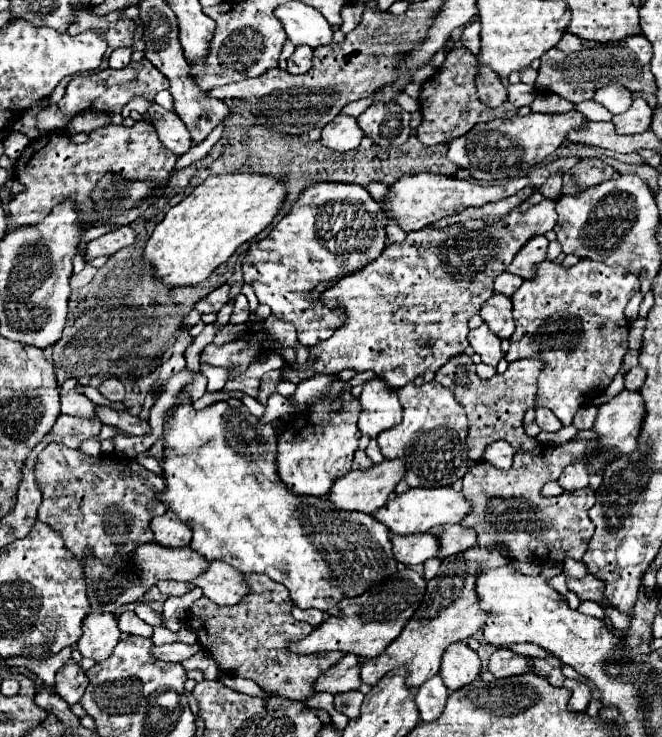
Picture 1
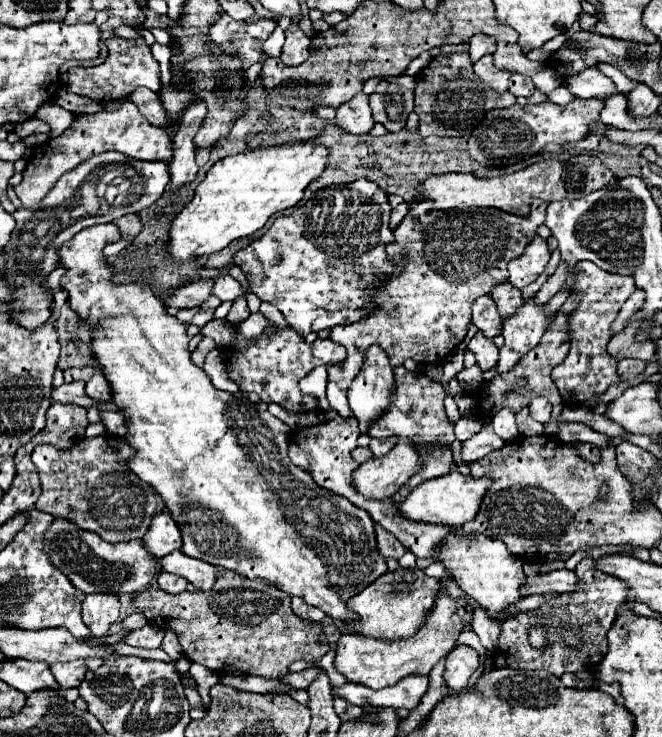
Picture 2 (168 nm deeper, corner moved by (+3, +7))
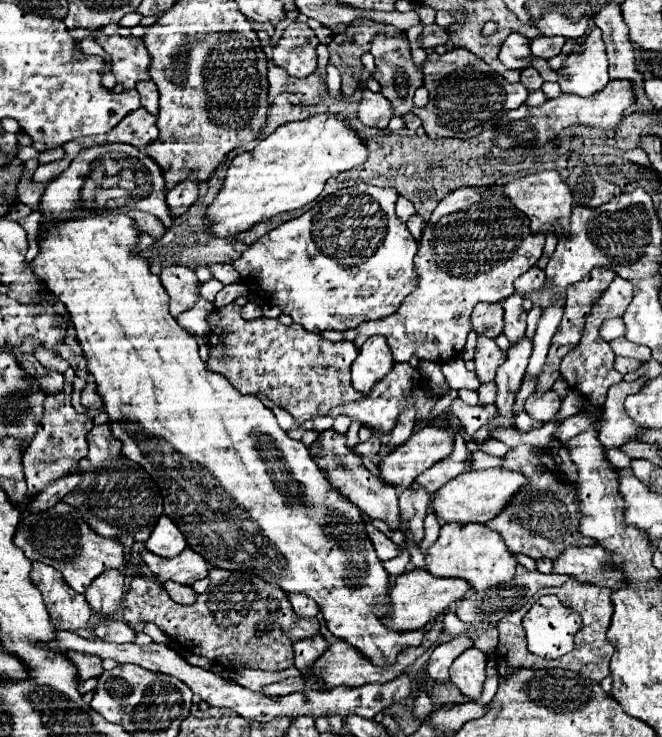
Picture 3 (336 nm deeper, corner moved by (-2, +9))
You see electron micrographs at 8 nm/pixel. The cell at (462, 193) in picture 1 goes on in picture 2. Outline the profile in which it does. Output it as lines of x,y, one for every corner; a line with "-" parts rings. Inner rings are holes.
541,160
537,164
527,166
521,172
495,176
495,178
477,178
473,174
443,174
443,176
429,176
421,186
419,198
433,200
439,210
449,210
459,204
467,206
485,206
485,208
499,208
509,214
529,216
529,206
533,198
541,198
545,202
563,200
565,186
561,180
563,164
557,160

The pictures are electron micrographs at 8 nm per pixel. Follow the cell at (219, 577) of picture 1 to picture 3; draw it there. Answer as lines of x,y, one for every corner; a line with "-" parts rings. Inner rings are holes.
186,546
176,558
162,558
142,548
140,554
144,564
148,564
148,568
156,574
158,582
174,580
192,586
196,580
208,576
208,562
204,562
204,558
196,554
190,546

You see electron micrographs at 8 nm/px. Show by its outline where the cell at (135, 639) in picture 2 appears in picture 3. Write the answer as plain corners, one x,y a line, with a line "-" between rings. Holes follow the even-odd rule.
104,620
102,624
98,624
94,628
96,636
102,638
102,640
108,640
108,642
118,642
118,644
124,644
124,642
134,642
136,638
136,630
126,624
126,622
120,622
120,620

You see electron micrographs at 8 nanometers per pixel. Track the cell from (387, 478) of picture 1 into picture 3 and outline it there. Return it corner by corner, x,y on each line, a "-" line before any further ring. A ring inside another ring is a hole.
424,426
418,432
414,432
404,444
400,444
396,450
392,450
390,454
386,454
382,458
382,462
378,464
380,470
380,478
390,484
390,486
402,486
408,488
416,482
416,478
432,468
438,460
448,458
448,454
452,454
454,448
454,432
450,428
436,428
436,426

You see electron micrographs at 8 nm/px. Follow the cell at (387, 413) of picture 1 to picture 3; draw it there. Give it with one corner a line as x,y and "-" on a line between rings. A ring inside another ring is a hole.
372,336
360,348
358,358
352,364
352,386
362,394
370,394
372,386
384,378
394,366
392,352
386,338

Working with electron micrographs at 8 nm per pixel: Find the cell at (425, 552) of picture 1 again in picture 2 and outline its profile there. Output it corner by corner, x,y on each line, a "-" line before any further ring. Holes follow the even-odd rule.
375,526
375,538
377,538
377,550
383,558
401,558
407,550
403,548
403,544
399,544
399,540
395,536
391,536
389,532
385,532
383,528

